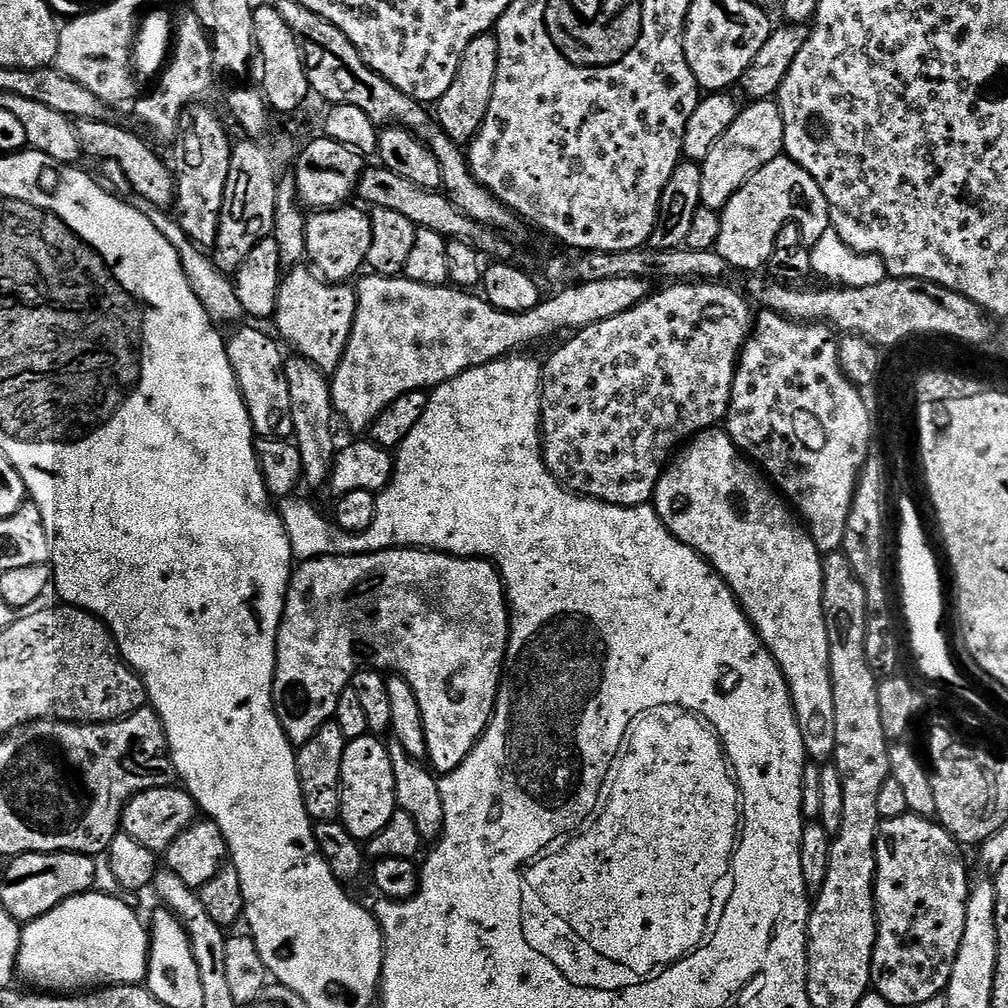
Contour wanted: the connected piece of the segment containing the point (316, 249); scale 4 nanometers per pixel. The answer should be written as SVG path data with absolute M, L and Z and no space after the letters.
M352 207L316 210L306 219L307 259L311 267L329 282L351 281L351 276L368 263L372 217L363 207Z

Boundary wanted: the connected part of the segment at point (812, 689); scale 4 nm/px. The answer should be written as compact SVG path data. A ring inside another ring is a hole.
M724 430L701 432L687 441L683 451L660 475L654 507L660 521L684 547L691 548L695 555L707 561L711 571L720 575L736 595L736 601L760 635L760 641L776 659L786 678L798 718L798 730L802 730L805 753L819 762L831 761L836 755L836 731L830 638L826 634L824 617L824 561L807 527L796 525L793 509L777 495L763 471L745 457Z

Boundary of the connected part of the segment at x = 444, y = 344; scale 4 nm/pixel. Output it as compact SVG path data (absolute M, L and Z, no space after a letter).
M368 274L368 277L366 277L365 280L361 282L361 284L357 283L355 285L356 317L354 318L354 326L350 330L350 342L346 346L346 354L342 354L342 362L338 366L338 370L334 373L331 373L330 376L332 400L333 400L333 406L335 408L335 415L339 417L341 421L342 419L344 419L345 422L348 423L349 426L352 427L354 431L356 431L356 434L367 433L369 429L371 429L371 426L374 423L374 421L378 418L378 414L380 414L382 410L386 410L386 406L390 406L390 402L394 402L398 398L402 398L402 394L410 394L411 392L419 392L421 390L431 390L433 388L438 387L439 384L444 384L448 380L453 380L455 376L461 376L462 373L465 372L466 370L470 370L471 368L477 368L478 366L482 366L483 364L489 364L490 362L494 362L495 360L503 360L509 354L515 353L517 350L525 349L522 347L524 347L526 344L534 344L538 340L542 339L546 340L550 336L556 335L558 332L564 332L563 334L568 334L571 333L573 330L588 328L592 324L597 324L598 322L602 322L606 318L614 318L618 314L626 314L626 310L634 310L634 306L638 306L639 304L641 304L643 300L647 298L647 296L653 291L654 284L653 281L650 280L643 280L642 278L632 277L632 278L602 278L602 282L586 282L585 284L573 283L571 286L564 286L564 287L572 287L572 288L562 289L561 292L557 294L557 296L552 296L549 298L549 300L548 297L541 299L540 304L538 306L534 306L534 310L526 310L525 312L519 312L518 314L510 314L509 312L503 312L502 310L498 310L494 306L490 306L487 300L484 299L483 295L473 294L471 291L461 290L455 286L426 286L425 284L419 284L418 282L414 282L413 280L407 278L401 278L400 276L377 276L375 274Z

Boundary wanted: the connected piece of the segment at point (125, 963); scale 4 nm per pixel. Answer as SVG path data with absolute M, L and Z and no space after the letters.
M93 890L84 892L80 896L71 896L69 900L64 900L58 906L54 906L54 910L50 910L46 914L39 916L37 920L29 920L23 925L20 933L20 949L18 950L18 958L16 959L15 975L25 980L25 985L31 986L33 989L39 990L44 994L76 994L81 990L92 990L97 986L111 986L113 984L138 984L143 985L148 975L148 945L150 943L150 932L140 921L140 916L127 904L121 897L116 894L99 892Z

